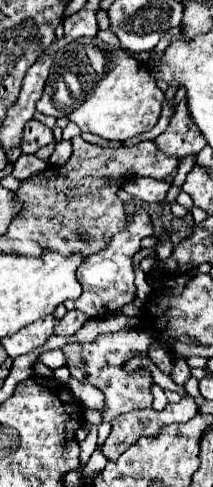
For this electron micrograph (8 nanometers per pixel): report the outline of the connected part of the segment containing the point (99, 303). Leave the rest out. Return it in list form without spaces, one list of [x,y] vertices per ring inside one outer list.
[[[145,210],[133,212],[131,220],[127,222],[125,230],[121,234],[115,234],[109,246],[99,250],[97,254],[91,254],[77,270],[77,280],[83,286],[83,294],[77,300],[67,300],[67,310],[81,310],[91,318],[105,316],[117,308],[123,308],[125,304],[135,300],[135,284],[133,284],[133,256],[141,250],[141,238],[147,238],[153,234],[151,216]]]

